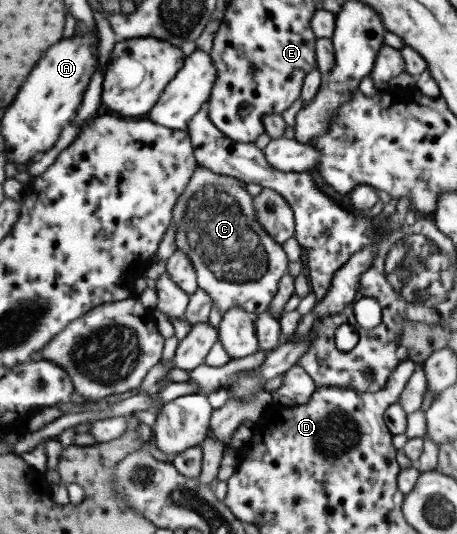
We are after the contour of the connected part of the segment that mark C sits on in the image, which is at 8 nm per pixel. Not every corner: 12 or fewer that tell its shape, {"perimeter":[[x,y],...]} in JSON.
{"perimeter":[[198,166],[177,250],[222,316],[269,311],[287,275],[246,182]]}

